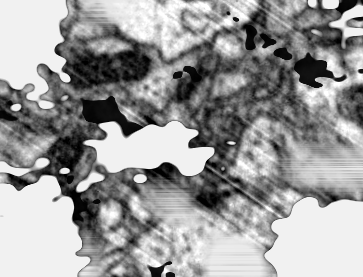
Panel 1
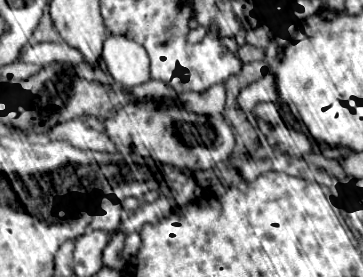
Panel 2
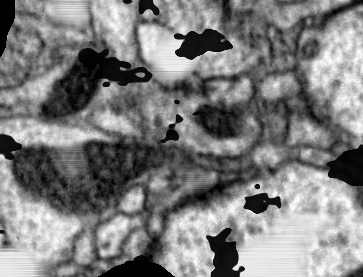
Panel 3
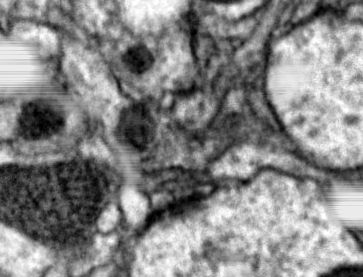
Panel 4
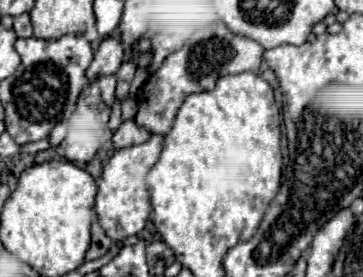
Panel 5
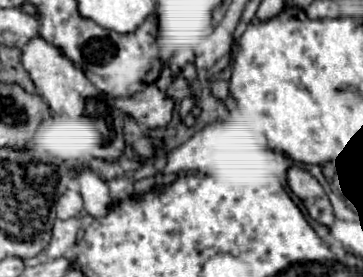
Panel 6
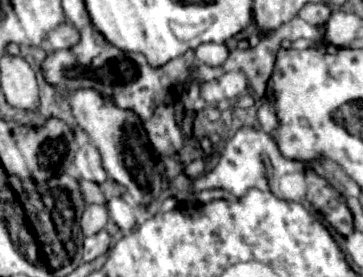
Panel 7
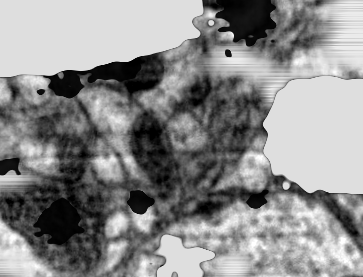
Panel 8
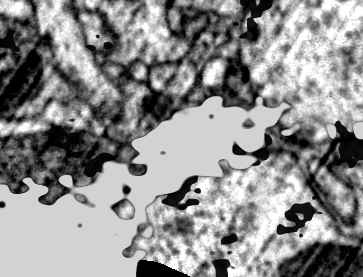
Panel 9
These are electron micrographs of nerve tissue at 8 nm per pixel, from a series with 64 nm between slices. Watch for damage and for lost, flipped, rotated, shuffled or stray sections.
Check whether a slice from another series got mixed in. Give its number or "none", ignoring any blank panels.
5

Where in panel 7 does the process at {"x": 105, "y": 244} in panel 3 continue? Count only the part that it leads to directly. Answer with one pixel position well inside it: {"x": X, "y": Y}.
{"x": 95, "y": 245}

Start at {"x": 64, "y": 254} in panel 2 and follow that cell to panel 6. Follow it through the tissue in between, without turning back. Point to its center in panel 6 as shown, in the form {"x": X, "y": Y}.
{"x": 10, "y": 270}

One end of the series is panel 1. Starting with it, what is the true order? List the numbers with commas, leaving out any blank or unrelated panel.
1, 7, 8, 6, 4, 9, 3, 2

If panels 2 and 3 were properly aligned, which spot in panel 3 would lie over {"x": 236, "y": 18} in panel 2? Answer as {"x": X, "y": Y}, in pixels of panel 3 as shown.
{"x": 269, "y": 7}

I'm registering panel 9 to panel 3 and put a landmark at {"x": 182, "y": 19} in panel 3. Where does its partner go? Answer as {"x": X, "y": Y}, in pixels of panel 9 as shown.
{"x": 125, "y": 7}

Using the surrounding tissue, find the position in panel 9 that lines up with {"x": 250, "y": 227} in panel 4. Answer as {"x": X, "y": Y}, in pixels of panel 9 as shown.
{"x": 224, "y": 201}

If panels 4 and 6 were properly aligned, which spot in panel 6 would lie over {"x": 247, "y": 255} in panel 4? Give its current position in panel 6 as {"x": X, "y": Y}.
{"x": 205, "y": 247}

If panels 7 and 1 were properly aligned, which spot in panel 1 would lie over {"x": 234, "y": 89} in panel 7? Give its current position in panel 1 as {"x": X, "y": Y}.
{"x": 248, "y": 79}

